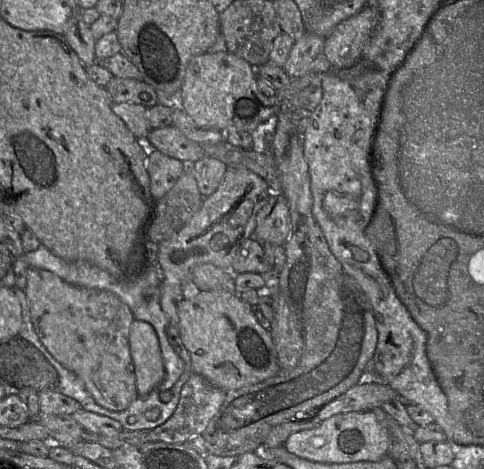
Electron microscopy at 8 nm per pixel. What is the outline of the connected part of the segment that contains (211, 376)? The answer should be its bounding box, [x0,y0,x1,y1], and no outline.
[178,290,280,391]

